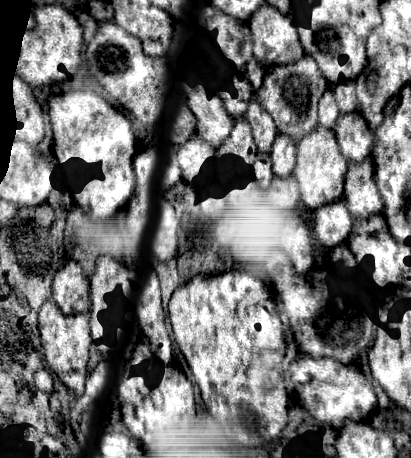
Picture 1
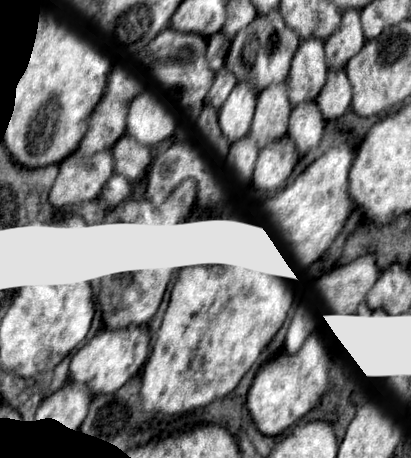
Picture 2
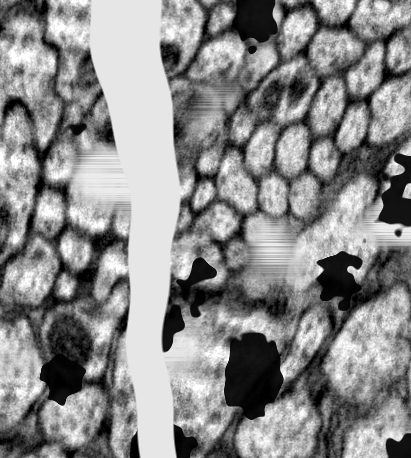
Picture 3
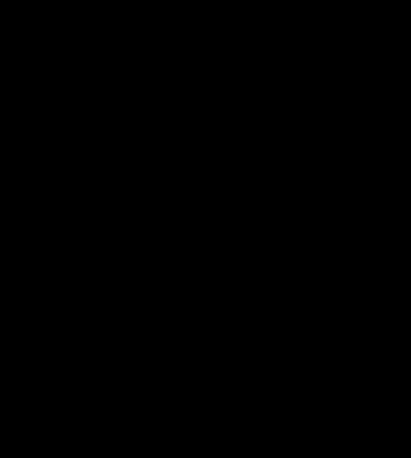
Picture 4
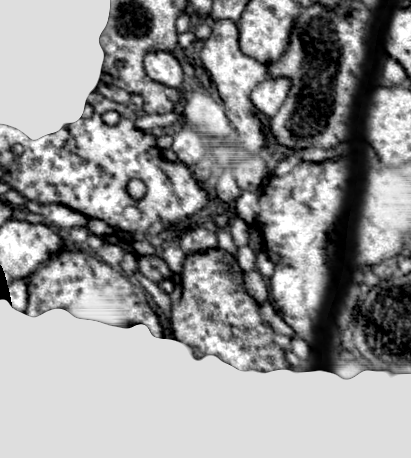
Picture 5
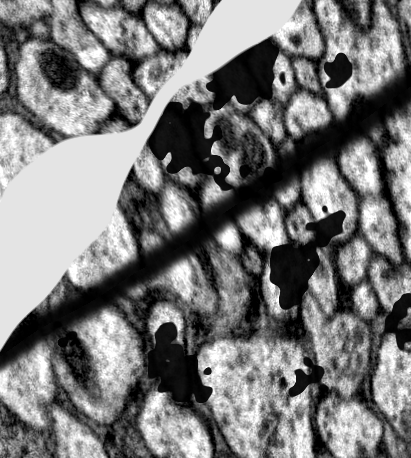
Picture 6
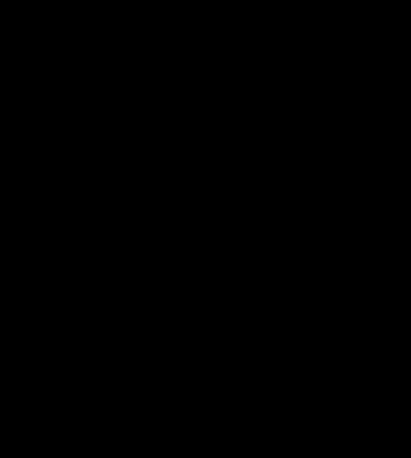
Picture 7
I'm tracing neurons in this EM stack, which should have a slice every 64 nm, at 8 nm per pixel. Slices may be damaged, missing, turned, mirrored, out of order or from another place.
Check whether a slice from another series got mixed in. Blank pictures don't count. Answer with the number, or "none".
5

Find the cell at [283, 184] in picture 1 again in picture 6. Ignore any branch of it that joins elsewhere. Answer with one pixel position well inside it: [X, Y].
[300, 228]

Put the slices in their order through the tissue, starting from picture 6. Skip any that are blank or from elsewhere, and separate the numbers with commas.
6, 2, 3, 1

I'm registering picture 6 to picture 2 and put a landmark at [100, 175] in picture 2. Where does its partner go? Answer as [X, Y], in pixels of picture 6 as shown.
[377, 281]

